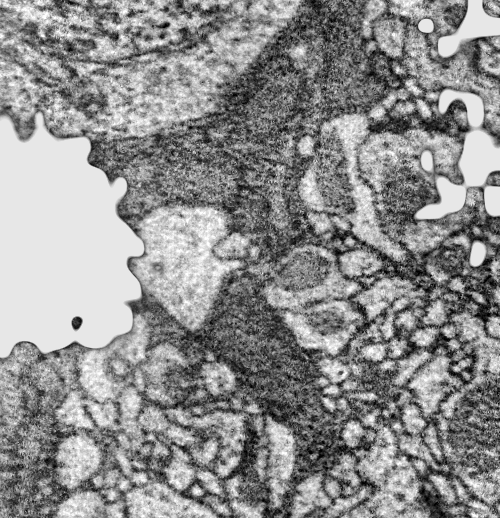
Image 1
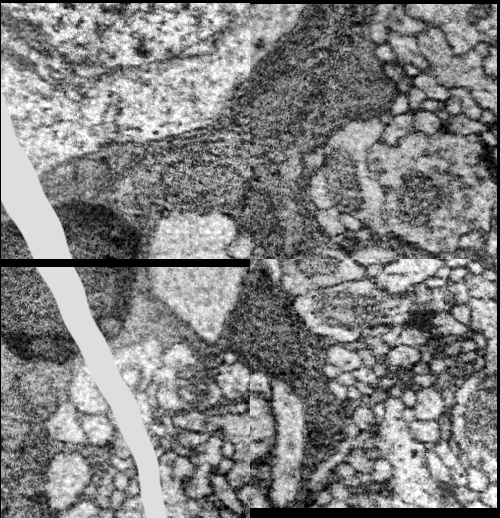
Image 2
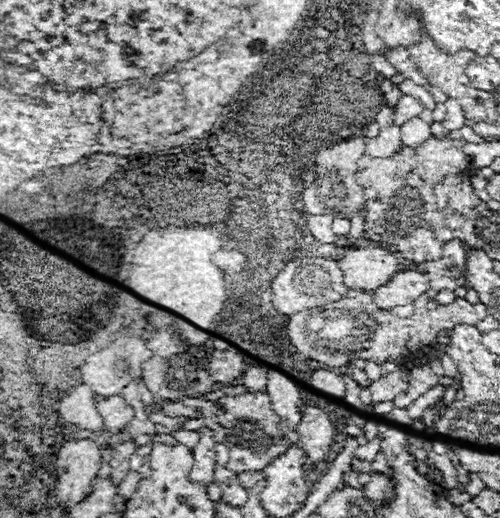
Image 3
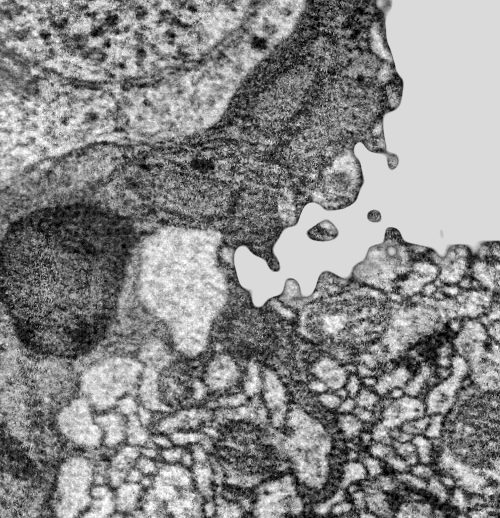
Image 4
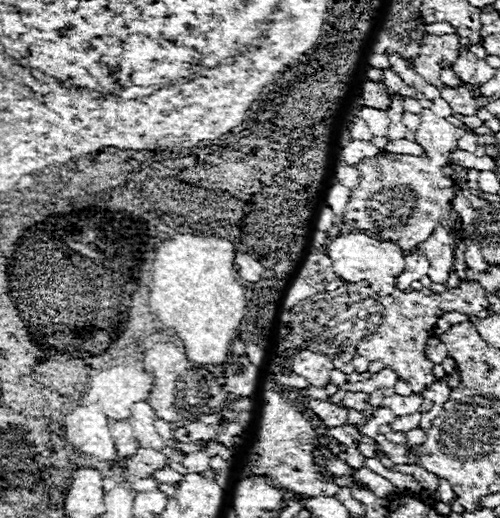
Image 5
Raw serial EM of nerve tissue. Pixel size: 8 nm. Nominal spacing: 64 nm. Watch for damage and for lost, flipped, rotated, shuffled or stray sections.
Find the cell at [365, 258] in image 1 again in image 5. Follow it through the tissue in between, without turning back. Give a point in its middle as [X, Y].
[356, 257]

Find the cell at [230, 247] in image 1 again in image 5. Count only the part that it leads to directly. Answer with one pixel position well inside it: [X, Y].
[251, 270]

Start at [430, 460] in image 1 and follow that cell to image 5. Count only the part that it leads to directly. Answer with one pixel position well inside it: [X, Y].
[398, 455]

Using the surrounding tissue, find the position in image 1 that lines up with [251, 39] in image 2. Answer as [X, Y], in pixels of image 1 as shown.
[251, 36]

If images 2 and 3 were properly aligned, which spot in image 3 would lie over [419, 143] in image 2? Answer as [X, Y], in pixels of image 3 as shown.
[404, 150]

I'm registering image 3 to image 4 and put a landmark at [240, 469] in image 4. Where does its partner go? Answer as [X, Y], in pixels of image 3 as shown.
[246, 456]

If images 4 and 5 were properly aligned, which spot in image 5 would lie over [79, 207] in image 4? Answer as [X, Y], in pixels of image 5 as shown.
[90, 210]

